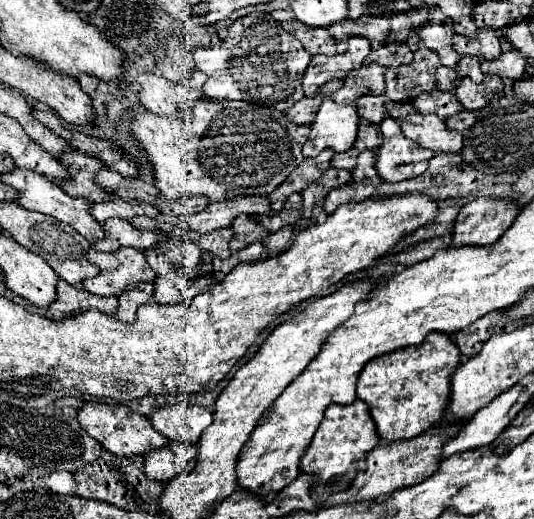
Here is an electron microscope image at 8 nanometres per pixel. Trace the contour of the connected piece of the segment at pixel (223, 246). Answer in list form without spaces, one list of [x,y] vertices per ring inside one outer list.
[[[225,227],[225,229],[219,229],[219,231],[211,231],[211,233],[203,233],[197,241],[197,245],[203,249],[203,251],[209,251],[217,257],[229,257],[231,251],[229,251],[229,239],[233,237],[233,229],[231,227]]]

